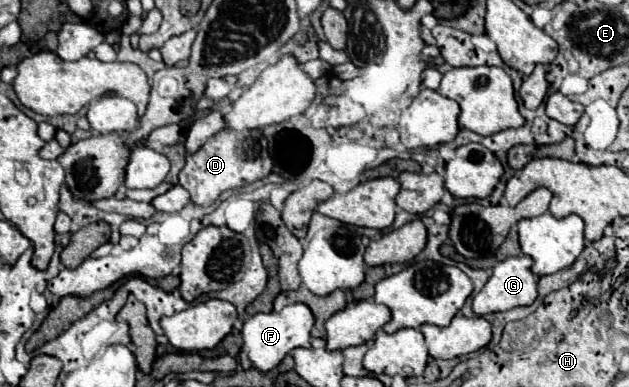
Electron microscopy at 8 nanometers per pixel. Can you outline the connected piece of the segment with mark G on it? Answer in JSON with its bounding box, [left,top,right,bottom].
[473,254,537,316]

